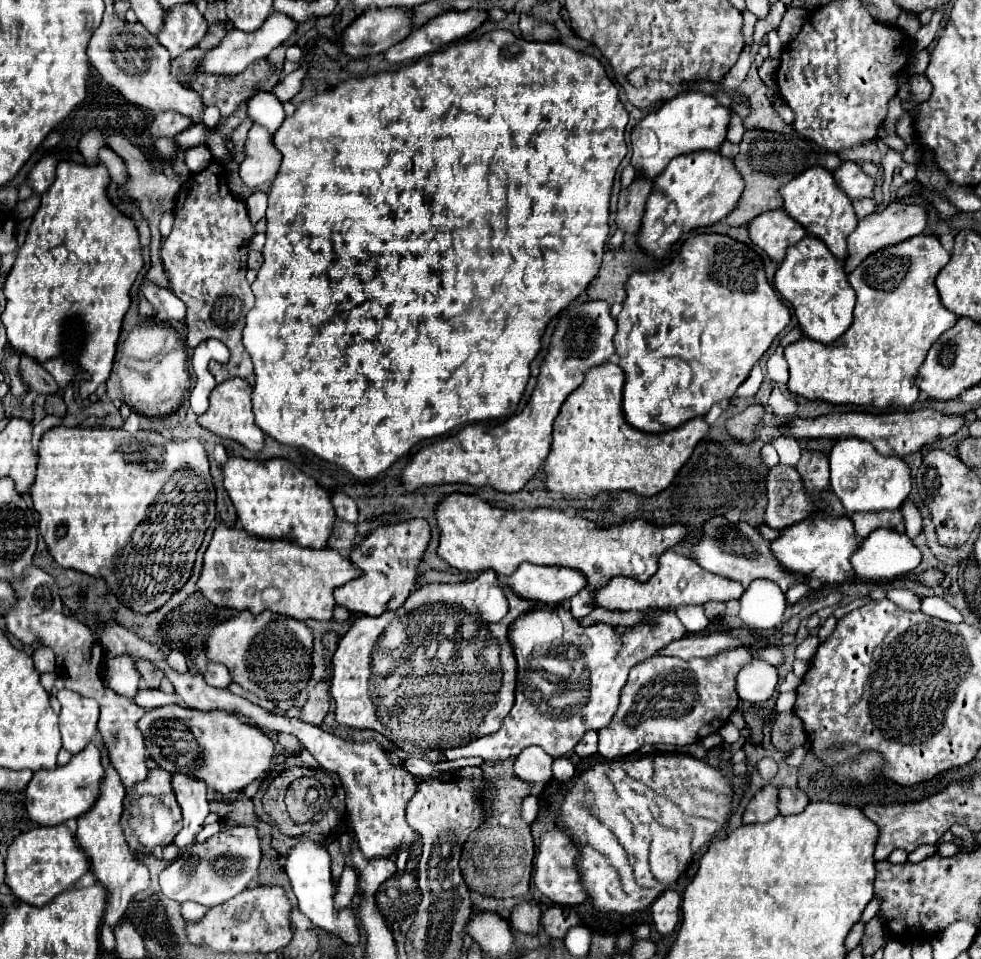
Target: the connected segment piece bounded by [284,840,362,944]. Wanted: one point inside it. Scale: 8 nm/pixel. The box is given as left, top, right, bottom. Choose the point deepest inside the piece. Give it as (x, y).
(308, 866)

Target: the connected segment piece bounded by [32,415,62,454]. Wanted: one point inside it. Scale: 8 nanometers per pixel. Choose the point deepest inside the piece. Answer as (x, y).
(49, 421)

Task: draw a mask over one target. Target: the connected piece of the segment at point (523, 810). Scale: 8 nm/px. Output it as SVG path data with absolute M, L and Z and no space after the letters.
M528 796L522 800L520 804L520 816L526 824L532 824L536 820L536 812L538 812L538 800L534 796Z

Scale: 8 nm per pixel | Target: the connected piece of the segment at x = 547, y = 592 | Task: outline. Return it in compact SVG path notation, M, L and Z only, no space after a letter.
M520 564L508 578L508 584L522 598L544 604L560 604L586 588L586 576L572 568Z

